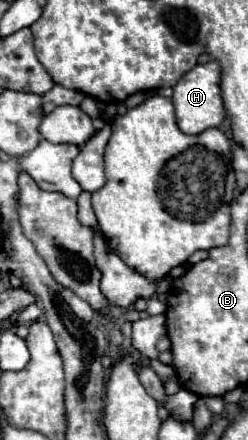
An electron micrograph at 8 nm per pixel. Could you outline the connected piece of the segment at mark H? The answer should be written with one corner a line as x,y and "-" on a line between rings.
208,61
204,65
196,65
190,69
174,87
172,103
176,109
176,121
182,133
196,135
204,129
218,127
226,115
222,95
220,95
220,65
216,61

